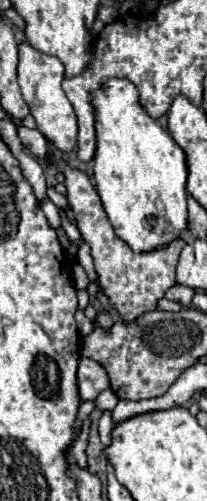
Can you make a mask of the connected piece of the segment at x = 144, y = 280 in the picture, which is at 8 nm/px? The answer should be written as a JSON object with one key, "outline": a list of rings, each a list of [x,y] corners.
{"outline":[[[23,126],[23,128],[17,128],[17,132],[19,132],[19,138],[21,138],[25,150],[29,150],[37,160],[49,160],[65,176],[63,184],[67,188],[67,202],[75,214],[75,226],[81,232],[83,242],[87,242],[91,246],[91,256],[95,262],[99,288],[109,298],[109,302],[117,308],[121,320],[133,322],[139,316],[143,316],[145,312],[157,310],[157,302],[161,298],[165,298],[165,292],[173,284],[177,284],[175,282],[175,266],[177,266],[177,258],[179,258],[181,248],[187,244],[185,236],[191,234],[191,228],[185,228],[179,238],[175,238],[173,242],[169,242],[163,248],[135,254],[123,240],[119,240],[115,236],[115,232],[109,224],[109,218],[101,206],[99,194],[97,194],[95,186],[91,184],[89,176],[83,174],[81,170],[71,168],[65,160],[61,160],[57,156],[57,150],[53,148],[53,144],[49,144],[49,140],[45,140],[45,136],[41,136],[39,130],[29,130]]]}

